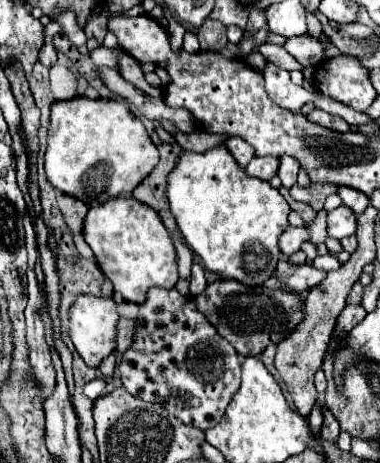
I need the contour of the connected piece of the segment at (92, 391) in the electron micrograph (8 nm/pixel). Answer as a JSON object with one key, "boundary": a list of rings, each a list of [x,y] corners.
{"boundary":[[[95,378],[84,386],[83,393],[94,401],[100,396],[104,388],[104,380],[102,378]]]}

